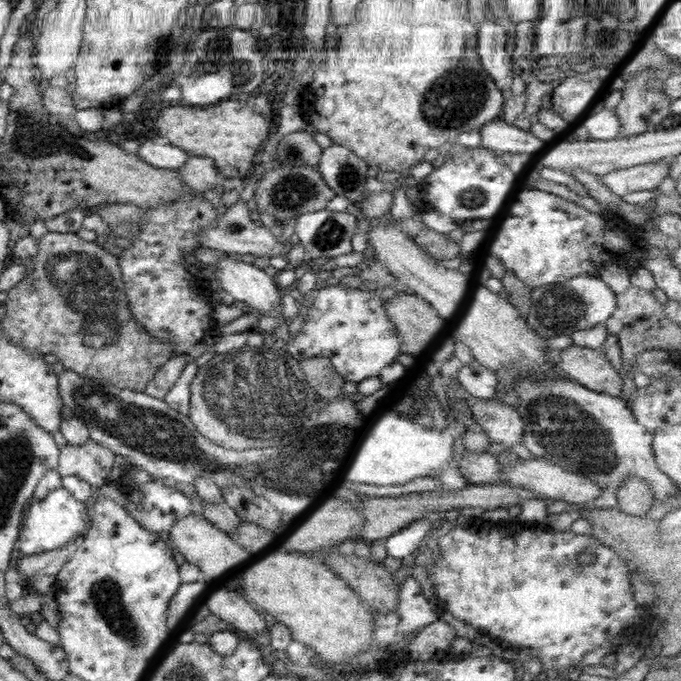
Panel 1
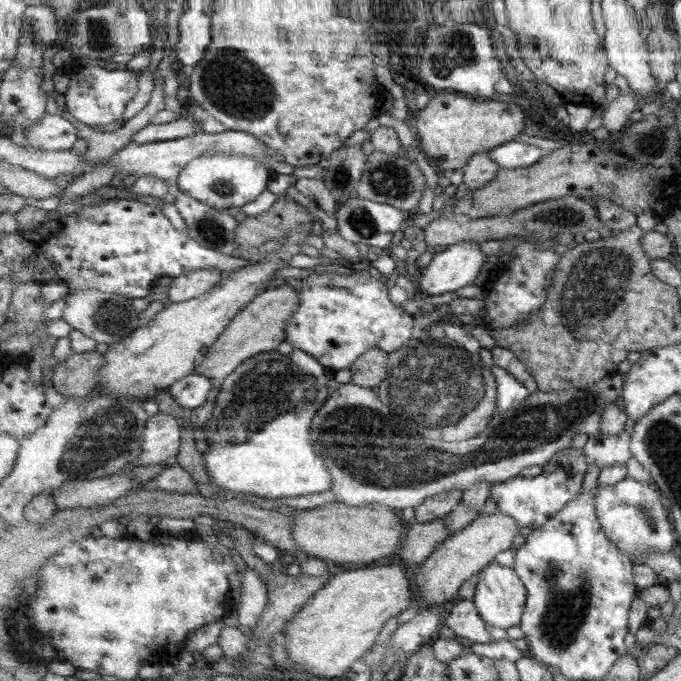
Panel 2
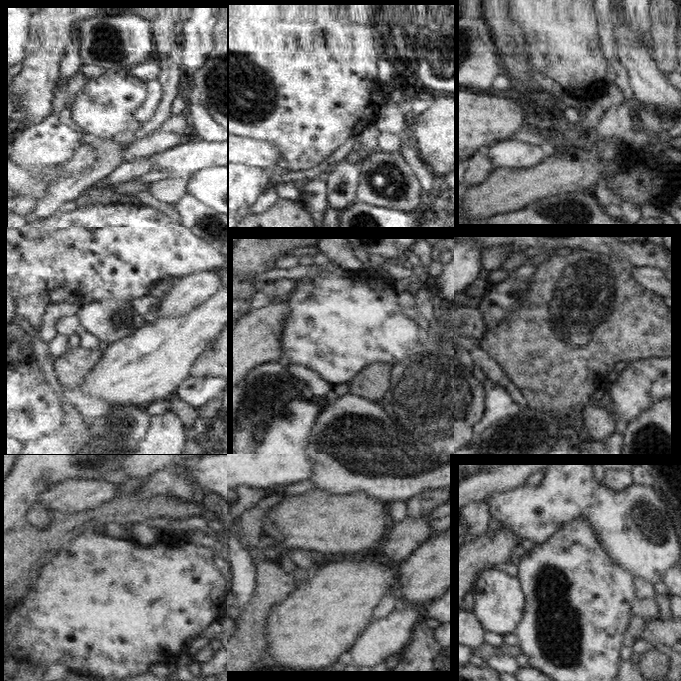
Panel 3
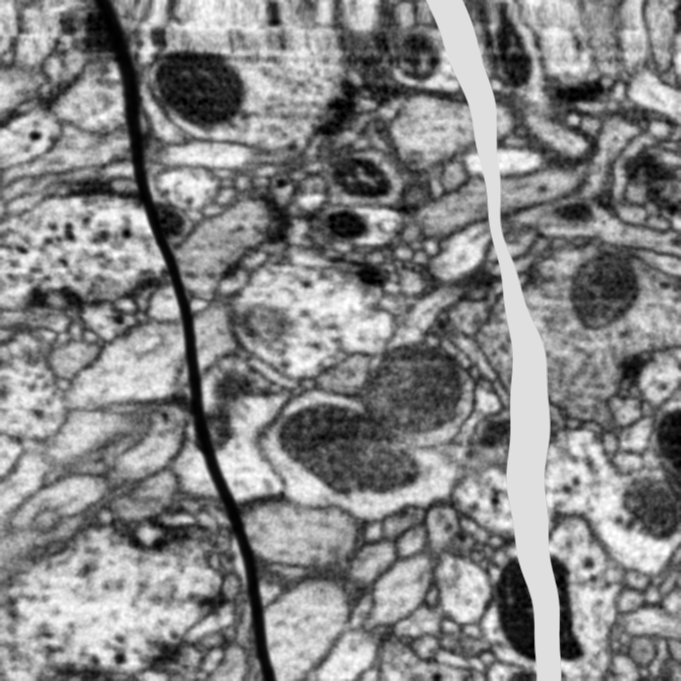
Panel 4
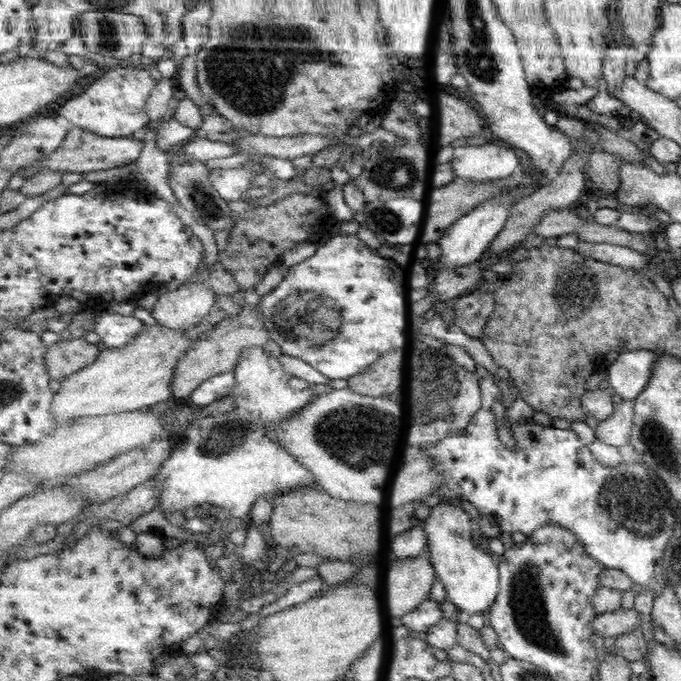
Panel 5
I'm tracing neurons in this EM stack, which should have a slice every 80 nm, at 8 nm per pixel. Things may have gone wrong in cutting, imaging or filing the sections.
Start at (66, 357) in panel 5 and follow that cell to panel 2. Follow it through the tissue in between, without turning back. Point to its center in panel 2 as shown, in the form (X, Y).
(75, 376)

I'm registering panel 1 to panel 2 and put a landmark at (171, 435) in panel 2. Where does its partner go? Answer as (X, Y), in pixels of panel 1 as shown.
(498, 427)

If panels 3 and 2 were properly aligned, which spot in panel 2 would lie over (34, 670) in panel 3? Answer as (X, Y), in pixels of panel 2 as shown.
(31, 669)

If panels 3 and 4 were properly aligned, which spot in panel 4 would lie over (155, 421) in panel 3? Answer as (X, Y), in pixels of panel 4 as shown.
(160, 418)

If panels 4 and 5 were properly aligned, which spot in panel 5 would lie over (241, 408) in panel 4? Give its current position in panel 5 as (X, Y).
(277, 404)

